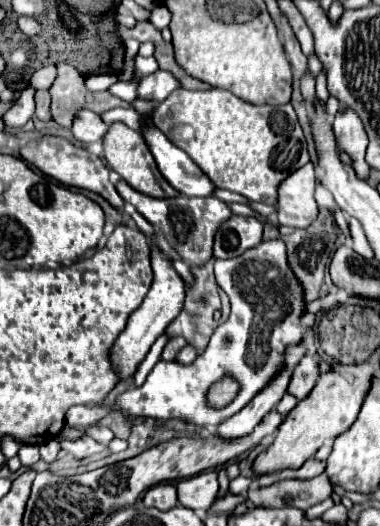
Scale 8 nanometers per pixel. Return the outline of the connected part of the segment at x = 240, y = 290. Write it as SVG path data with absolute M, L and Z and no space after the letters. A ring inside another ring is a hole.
M281 238L261 242L233 260L215 260L215 278L231 298L231 314L215 328L205 352L197 356L195 364L185 366L174 360L159 361L143 386L121 392L109 408L72 406L66 412L66 424L71 427L93 426L110 410L119 410L129 416L147 416L163 422L183 418L195 426L219 426L249 404L249 398L261 392L265 384L271 384L275 372L281 372L285 366L285 350L293 344L301 344L309 334L309 326L301 322L307 312L307 304L301 296L301 282L289 268L285 242ZM225 338L229 338L229 342L225 342ZM223 374L235 376L241 382L241 392L223 410L213 410L205 402L205 392Z

